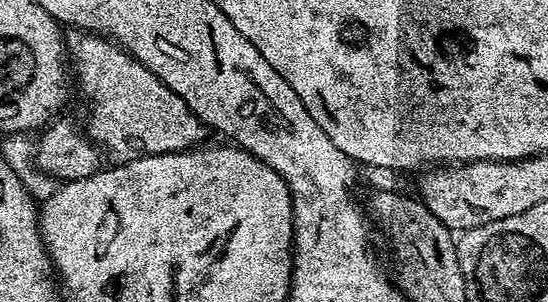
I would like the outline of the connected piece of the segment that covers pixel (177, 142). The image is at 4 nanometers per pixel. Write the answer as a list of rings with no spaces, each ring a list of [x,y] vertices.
[[[79,31],[74,37],[68,40],[68,60],[72,65],[72,72],[78,75],[78,88],[82,91],[84,99],[90,103],[90,117],[84,123],[84,131],[89,136],[90,141],[98,145],[99,149],[107,157],[111,156],[111,161],[125,162],[127,160],[135,160],[141,156],[159,156],[160,154],[168,154],[169,152],[184,152],[195,146],[201,145],[202,140],[208,135],[208,129],[200,118],[196,118],[196,114],[192,114],[192,110],[184,102],[184,98],[180,98],[180,94],[176,94],[164,82],[160,82],[160,78],[156,78],[156,74],[152,74],[152,70],[148,70],[135,56],[128,55],[123,48],[119,48],[113,40],[107,40],[105,36],[99,36],[93,32]]]

